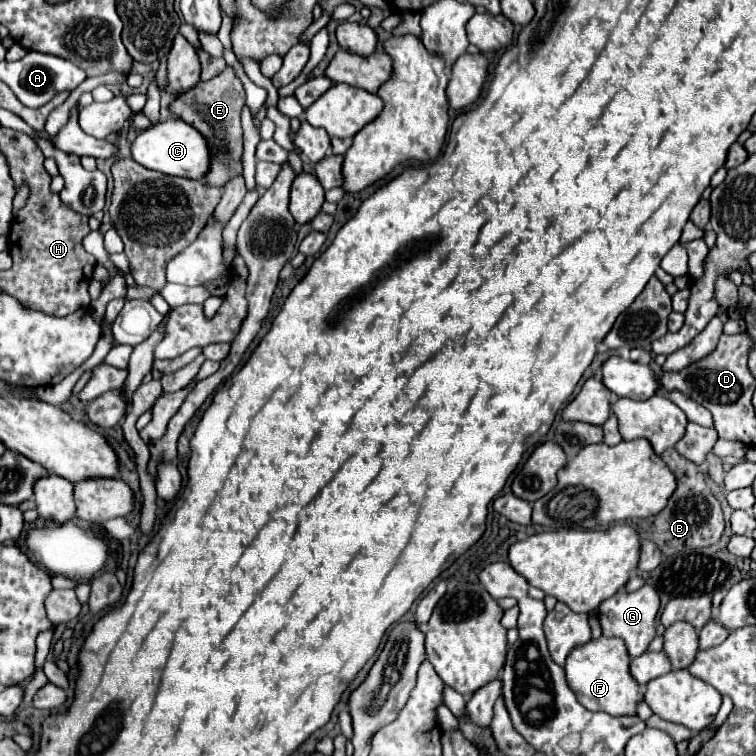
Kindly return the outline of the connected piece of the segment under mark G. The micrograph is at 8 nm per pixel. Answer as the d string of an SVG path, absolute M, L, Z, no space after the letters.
M644 585L642 589L638 589L634 593L616 593L598 607L602 633L606 637L624 639L628 655L638 657L646 651L648 643L656 635L656 613L658 613L658 609L660 609L660 595L652 585Z

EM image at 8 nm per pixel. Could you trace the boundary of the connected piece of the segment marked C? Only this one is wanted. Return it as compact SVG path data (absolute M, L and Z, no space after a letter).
M180 119L158 121L148 129L140 131L138 137L132 141L130 151L136 163L152 171L162 171L164 175L202 179L210 165L210 151L206 147L206 139L194 127L190 127Z

